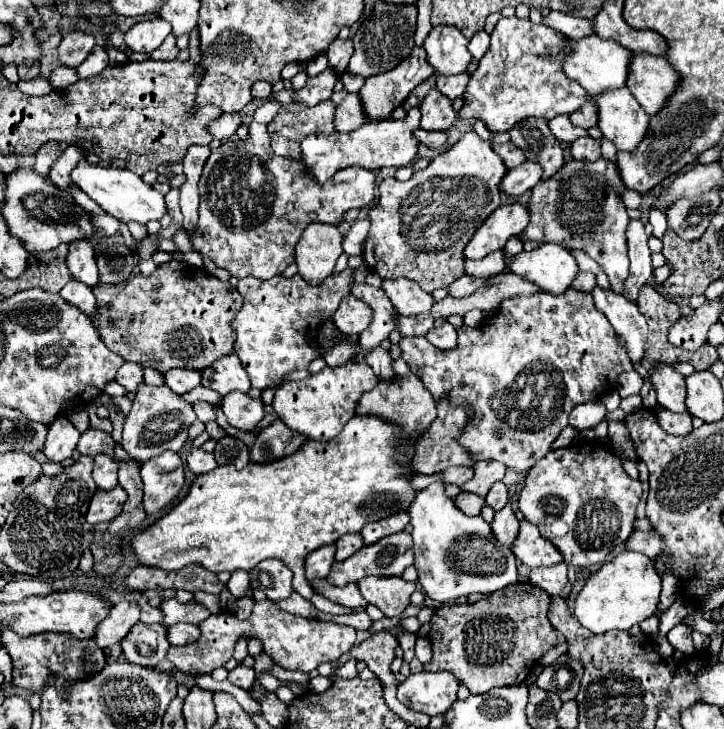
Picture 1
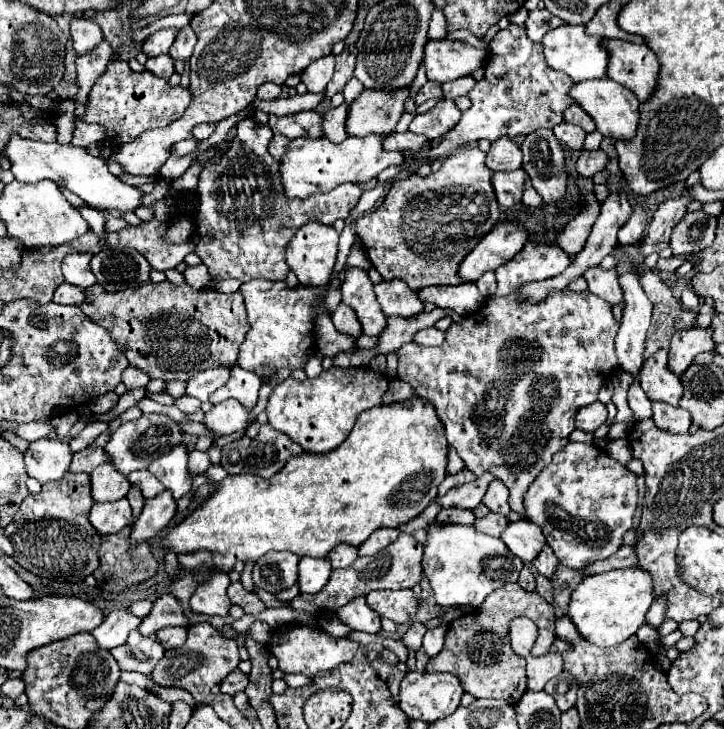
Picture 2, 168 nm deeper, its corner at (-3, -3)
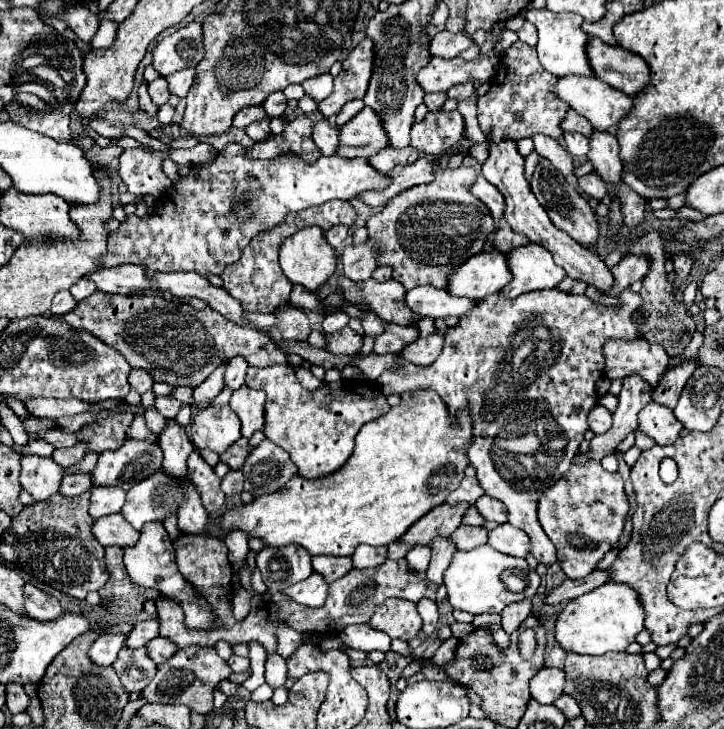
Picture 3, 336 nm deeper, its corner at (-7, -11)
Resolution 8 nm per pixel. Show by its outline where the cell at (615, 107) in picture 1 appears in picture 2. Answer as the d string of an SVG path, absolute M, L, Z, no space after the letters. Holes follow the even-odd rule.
M593 79L593 81L581 81L575 83L569 91L569 95L579 103L595 121L597 131L603 137L611 139L633 139L637 133L637 123L639 123L639 101L637 97L623 85L611 81L611 79Z

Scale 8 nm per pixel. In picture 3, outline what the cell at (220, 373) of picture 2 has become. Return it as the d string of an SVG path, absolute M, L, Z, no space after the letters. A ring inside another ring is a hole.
M233 357L229 363L227 363L227 373L225 373L225 385L231 387L233 391L239 389L243 383L245 383L245 371L247 371L247 363L245 359L241 357Z

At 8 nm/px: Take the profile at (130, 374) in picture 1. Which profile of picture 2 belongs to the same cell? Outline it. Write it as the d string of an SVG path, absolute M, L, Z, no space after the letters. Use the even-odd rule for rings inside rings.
M127 367L123 371L123 385L127 389L141 389L141 387L147 387L147 383L149 383L149 377L143 371L135 367Z

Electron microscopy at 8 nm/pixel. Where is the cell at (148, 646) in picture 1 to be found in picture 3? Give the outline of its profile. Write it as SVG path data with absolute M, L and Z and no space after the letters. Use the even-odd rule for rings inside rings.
M123 647L119 651L117 661L113 663L113 669L119 675L127 695L141 691L157 673L157 667L149 659L145 647L139 647L139 649Z

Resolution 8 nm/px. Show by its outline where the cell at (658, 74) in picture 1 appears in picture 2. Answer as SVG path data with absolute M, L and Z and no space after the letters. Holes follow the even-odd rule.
M605 39L603 43L609 51L607 77L631 89L641 103L651 99L659 75L657 55L647 45L617 39Z

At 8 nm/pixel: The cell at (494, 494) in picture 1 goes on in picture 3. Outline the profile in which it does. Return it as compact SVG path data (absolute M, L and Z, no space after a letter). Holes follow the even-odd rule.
M483 495L481 499L477 499L475 507L485 521L493 521L493 523L505 523L507 521L505 505L501 505L497 499L493 499L489 495Z

